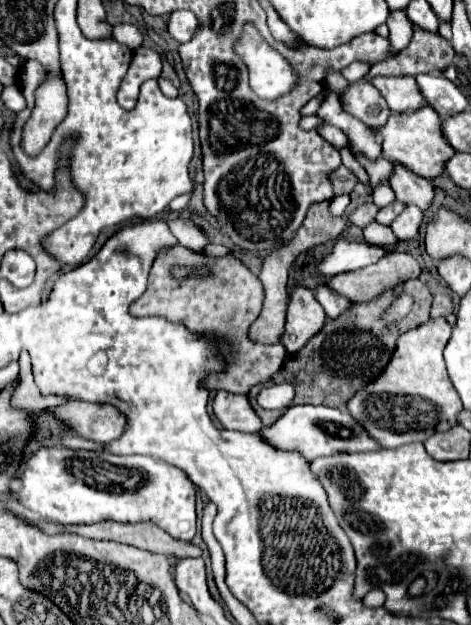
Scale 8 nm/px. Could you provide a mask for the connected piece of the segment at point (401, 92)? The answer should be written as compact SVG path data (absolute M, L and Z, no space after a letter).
M402 76L402 78L378 78L372 80L372 84L380 90L380 94L386 98L392 112L414 112L418 108L428 106L428 100L422 96L418 84L414 78Z

